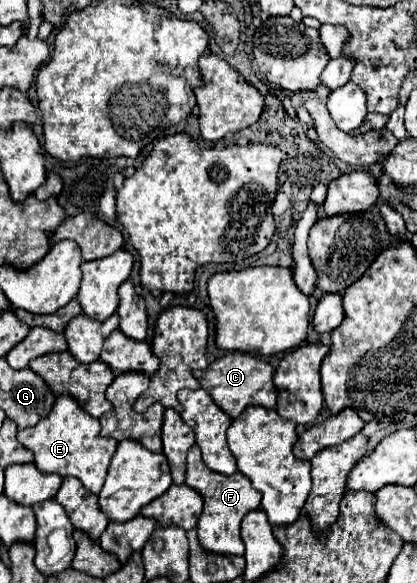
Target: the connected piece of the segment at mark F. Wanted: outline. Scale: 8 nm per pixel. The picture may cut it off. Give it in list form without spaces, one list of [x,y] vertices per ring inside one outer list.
[[[197,444],[187,454],[187,478],[185,478],[185,484],[195,488],[205,500],[203,514],[201,514],[199,524],[197,524],[197,534],[199,534],[201,546],[205,550],[213,552],[213,554],[243,556],[245,546],[243,546],[243,540],[239,536],[239,526],[241,526],[241,520],[243,520],[243,516],[247,512],[259,508],[261,492],[257,492],[249,484],[249,478],[243,476],[241,472],[235,472],[233,476],[225,476],[225,474],[209,470],[205,466],[203,458],[201,458],[201,450],[199,450]]]

